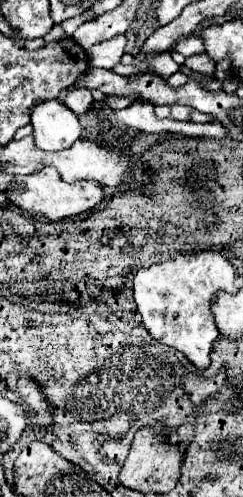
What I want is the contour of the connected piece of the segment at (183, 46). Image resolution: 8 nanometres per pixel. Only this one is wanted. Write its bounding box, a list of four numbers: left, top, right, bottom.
[176,36,204,56]

